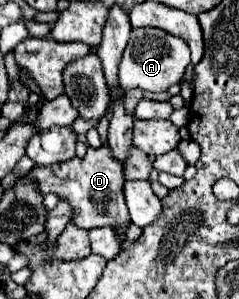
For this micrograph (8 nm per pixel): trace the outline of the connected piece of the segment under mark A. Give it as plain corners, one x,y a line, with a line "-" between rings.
134,28
120,60
120,86
142,88
148,92
164,92
172,84
180,84
190,64
190,48
184,40
160,30
160,28

